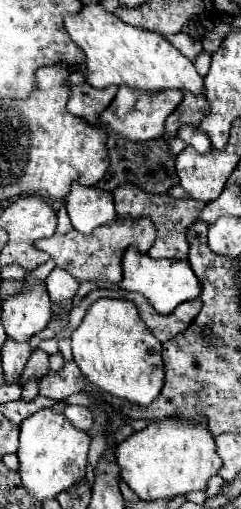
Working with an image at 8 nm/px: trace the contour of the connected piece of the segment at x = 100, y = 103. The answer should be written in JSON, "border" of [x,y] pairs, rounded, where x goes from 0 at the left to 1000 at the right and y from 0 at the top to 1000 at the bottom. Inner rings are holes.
{"border":[[[349,163],[299,175],[299,191],[282,198],[282,218],[357,234],[365,242],[398,246],[423,218],[456,206],[456,198],[481,191],[481,171],[456,175],[390,175],[382,167]]]}

